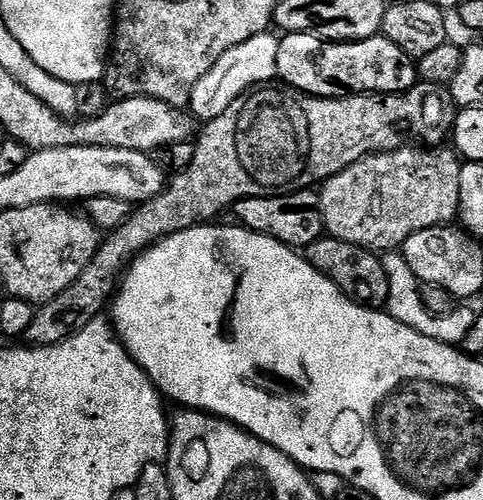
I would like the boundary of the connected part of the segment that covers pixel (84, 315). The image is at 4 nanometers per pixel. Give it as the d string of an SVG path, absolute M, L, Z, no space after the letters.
M269 83L249 89L237 101L230 103L230 107L226 107L226 111L218 115L218 119L207 122L201 128L204 130L201 131L200 138L199 133L195 138L196 150L190 167L175 174L157 197L139 202L126 223L111 230L101 240L90 267L86 267L86 271L82 271L82 275L78 275L78 279L70 283L70 287L66 287L62 295L58 295L58 299L50 299L50 303L37 308L34 323L30 323L30 327L24 332L23 340L32 347L57 345L82 331L82 327L103 314L100 313L103 309L105 312L106 304L117 288L118 278L134 258L139 257L151 245L157 245L164 237L193 229L195 225L215 222L219 218L216 216L223 209L231 210L237 201L247 197L290 195L303 189L312 189L372 153L389 153L413 143L423 143L428 147L439 146L443 142L440 140L449 136L454 124L449 98L445 94L443 97L440 92L437 86L427 83L417 83L405 93L369 93L347 97L311 97L310 94L291 89L283 83Z

